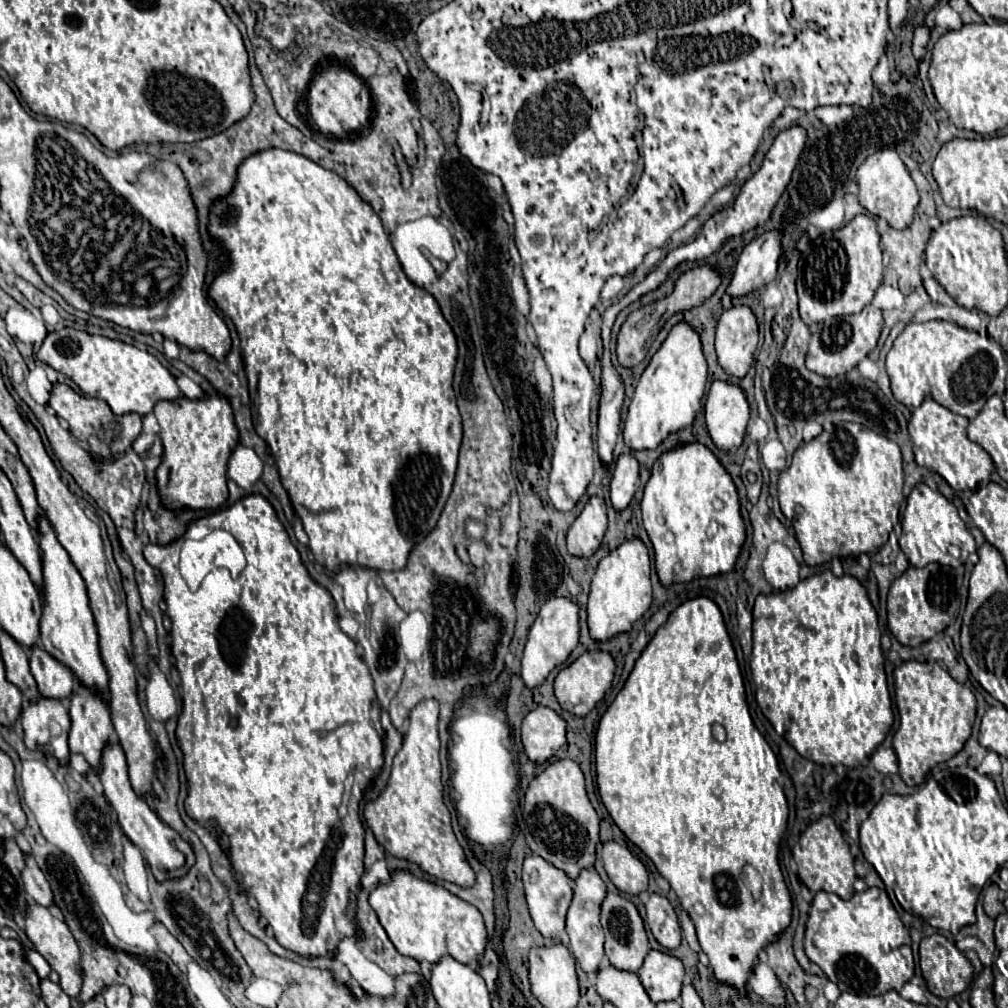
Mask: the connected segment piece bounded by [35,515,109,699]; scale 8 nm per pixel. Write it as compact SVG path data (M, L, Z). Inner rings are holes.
M39 515L37 517L37 527L35 527L35 539L41 549L41 565L43 565L43 585L41 585L41 599L43 599L43 615L41 615L41 645L45 651L49 651L55 659L59 659L63 665L67 665L77 679L83 685L97 687L103 699L107 699L107 671L105 665L99 657L99 647L97 647L97 629L95 621L89 609L89 599L85 591L85 583L71 565L71 559L67 557L67 551L63 545L57 541L55 531L47 517Z

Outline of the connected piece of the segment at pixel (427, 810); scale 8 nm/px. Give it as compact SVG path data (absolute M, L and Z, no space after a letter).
M425 699L411 711L409 733L393 759L389 785L377 801L365 807L365 819L385 853L419 865L421 871L431 877L467 889L475 883L475 871L453 833L451 815L443 803L437 717L439 703L435 699Z

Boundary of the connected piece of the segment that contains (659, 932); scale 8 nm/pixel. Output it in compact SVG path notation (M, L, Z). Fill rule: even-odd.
M651 893L645 903L645 909L647 909L647 923L655 939L663 947L675 949L681 943L683 935L673 905L667 901L667 897L659 893Z

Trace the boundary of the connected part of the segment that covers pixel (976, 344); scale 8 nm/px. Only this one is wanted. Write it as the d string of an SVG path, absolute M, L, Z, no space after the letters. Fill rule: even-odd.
M949 321L909 323L887 353L887 373L893 395L907 409L917 409L925 397L933 397L949 411L973 419L991 395L1005 393L1007 361L1003 349L991 337L963 329Z

